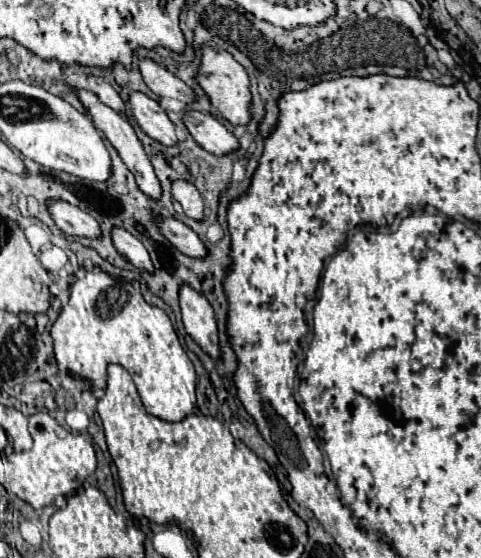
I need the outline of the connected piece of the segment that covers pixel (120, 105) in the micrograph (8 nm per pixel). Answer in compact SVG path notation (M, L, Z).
M88 75L88 87L98 95L98 99L100 99L104 105L112 107L114 111L122 113L122 111L126 109L126 103L118 97L118 93L112 89L112 85L110 85L106 79L96 77L96 75Z

